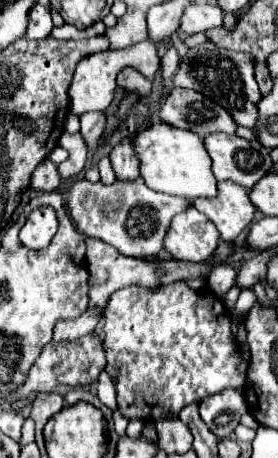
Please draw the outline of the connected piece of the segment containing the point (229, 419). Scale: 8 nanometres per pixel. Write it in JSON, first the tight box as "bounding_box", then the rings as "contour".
{"bounding_box":[200,390,246,440],"contour":[[[224,390],[200,402],[202,420],[206,422],[210,432],[220,440],[232,436],[244,412],[246,412],[246,404],[242,390]]]}

